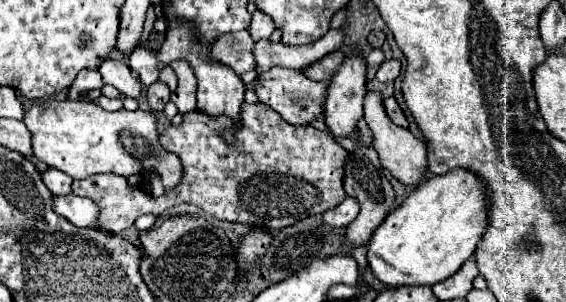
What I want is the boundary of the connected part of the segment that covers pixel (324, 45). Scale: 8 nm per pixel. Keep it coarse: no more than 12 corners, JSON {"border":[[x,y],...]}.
{"border":[[329,30],[307,46],[255,42],[257,70],[273,66],[303,72],[343,44],[343,30]]}

